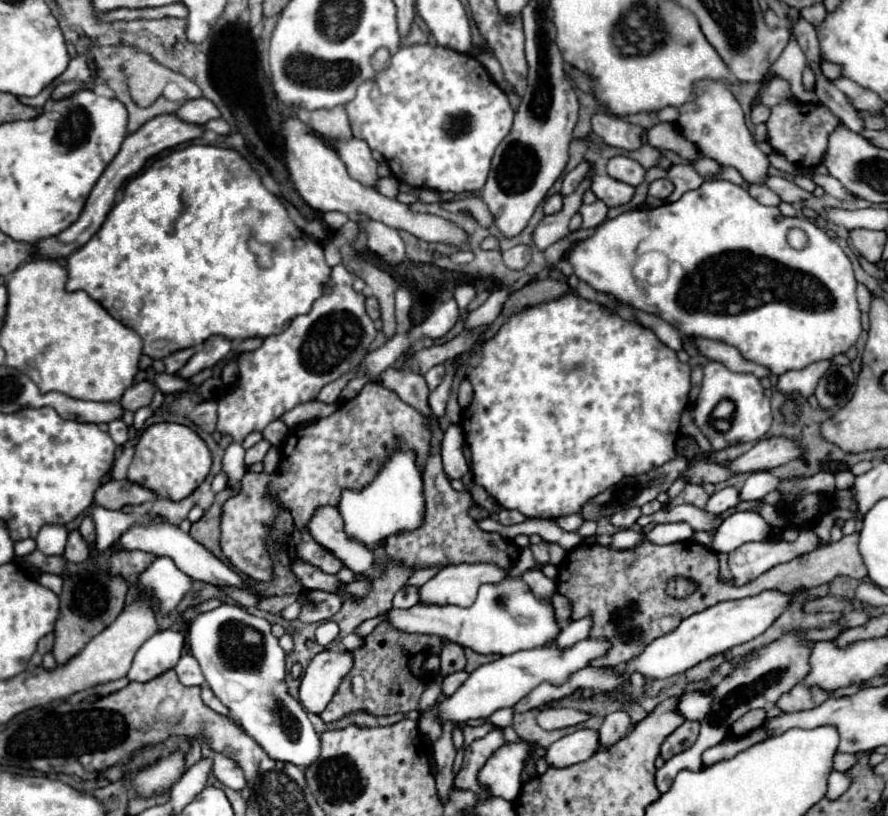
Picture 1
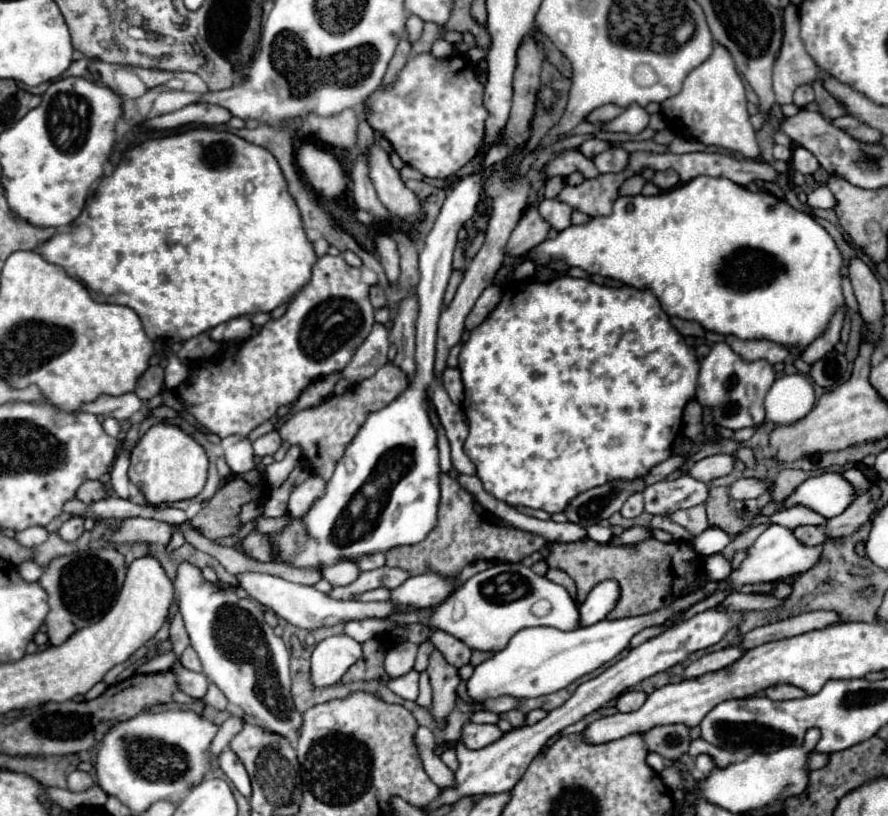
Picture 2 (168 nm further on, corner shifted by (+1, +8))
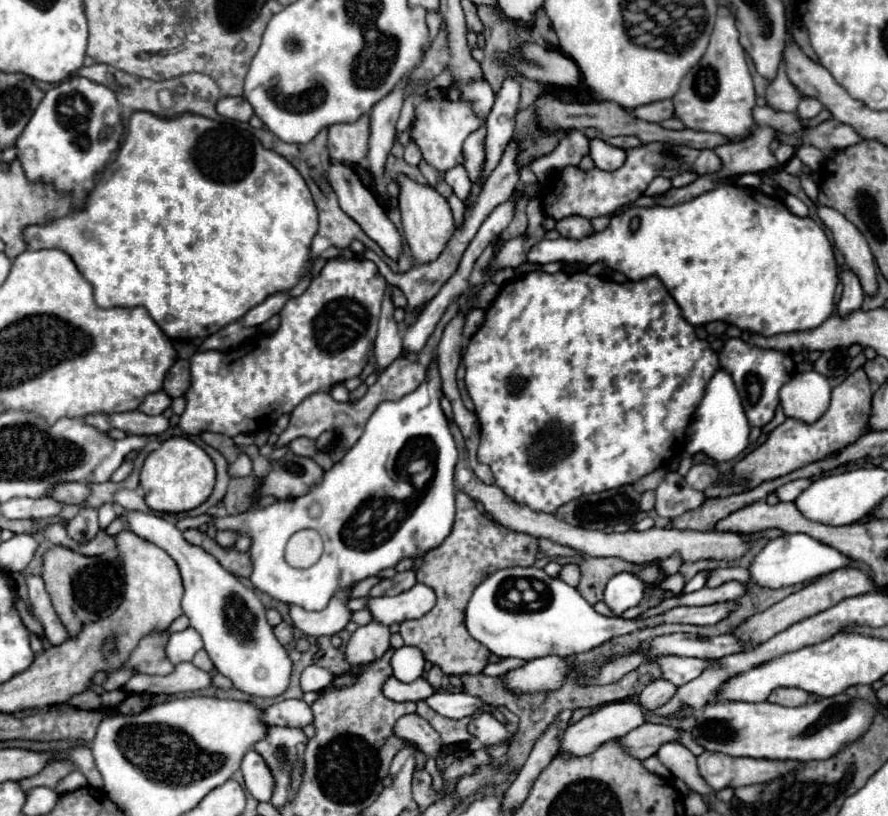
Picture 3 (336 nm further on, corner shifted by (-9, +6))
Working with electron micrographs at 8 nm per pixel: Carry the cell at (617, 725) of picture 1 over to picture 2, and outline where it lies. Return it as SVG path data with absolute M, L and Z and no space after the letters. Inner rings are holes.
M643 691L623 693L617 699L617 709L619 711L637 711L645 703L645 699L647 699L647 693L643 693Z

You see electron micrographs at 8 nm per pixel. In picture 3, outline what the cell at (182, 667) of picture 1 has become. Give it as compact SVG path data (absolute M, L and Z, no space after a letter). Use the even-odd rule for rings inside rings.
M201 649L201 651L197 651L197 655L193 657L193 665L195 667L199 667L199 669L203 669L203 671L213 671L213 663L211 663L211 659L209 659L209 655Z

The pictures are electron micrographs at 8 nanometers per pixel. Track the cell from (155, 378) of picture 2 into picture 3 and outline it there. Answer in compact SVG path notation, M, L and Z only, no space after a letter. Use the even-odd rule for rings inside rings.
M179 359L167 371L161 391L165 391L165 395L175 399L175 397L181 397L187 391L187 387L189 387L189 361Z

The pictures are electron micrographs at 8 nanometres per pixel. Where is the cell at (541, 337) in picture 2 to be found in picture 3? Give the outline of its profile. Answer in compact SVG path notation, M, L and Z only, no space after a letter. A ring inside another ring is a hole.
M531 271L525 277L509 281L501 287L497 299L487 311L485 323L471 337L463 355L463 363L467 367L465 385L475 403L475 413L481 423L481 443L477 449L477 459L491 467L495 485L505 491L509 499L513 499L521 507L529 507L531 511L543 513L555 513L561 505L587 493L601 493L607 489L631 485L661 467L673 455L675 443L685 437L689 419L693 417L697 403L701 403L701 395L705 395L709 379L713 379L719 369L717 353L709 347L707 341L697 339L693 325L683 319L679 305L657 277L649 277L635 283L613 283L587 273L549 275L541 271Z

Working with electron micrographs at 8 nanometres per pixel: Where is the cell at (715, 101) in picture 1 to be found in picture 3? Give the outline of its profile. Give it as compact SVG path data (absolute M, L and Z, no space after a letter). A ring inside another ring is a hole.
M725 7L717 11L715 31L711 35L711 43L699 61L681 81L677 95L673 97L675 117L683 121L687 129L729 135L729 139L745 139L751 133L753 123L753 107L755 107L755 89L753 79L745 61L745 51L739 45L739 33L735 29L735 21Z

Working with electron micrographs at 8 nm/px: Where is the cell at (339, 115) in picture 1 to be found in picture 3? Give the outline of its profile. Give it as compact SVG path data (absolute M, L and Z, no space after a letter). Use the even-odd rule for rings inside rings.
M363 115L353 123L331 125L327 129L327 149L333 161L343 163L361 163L367 155L369 139L369 117Z

